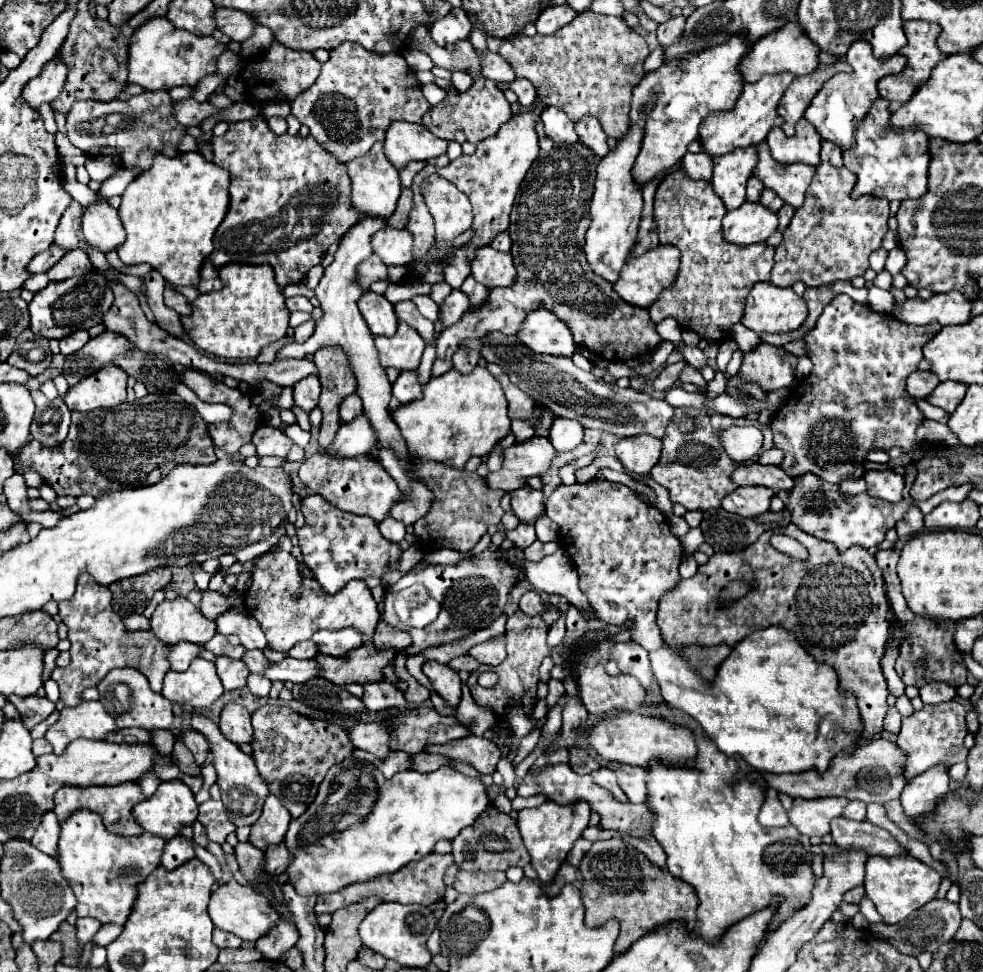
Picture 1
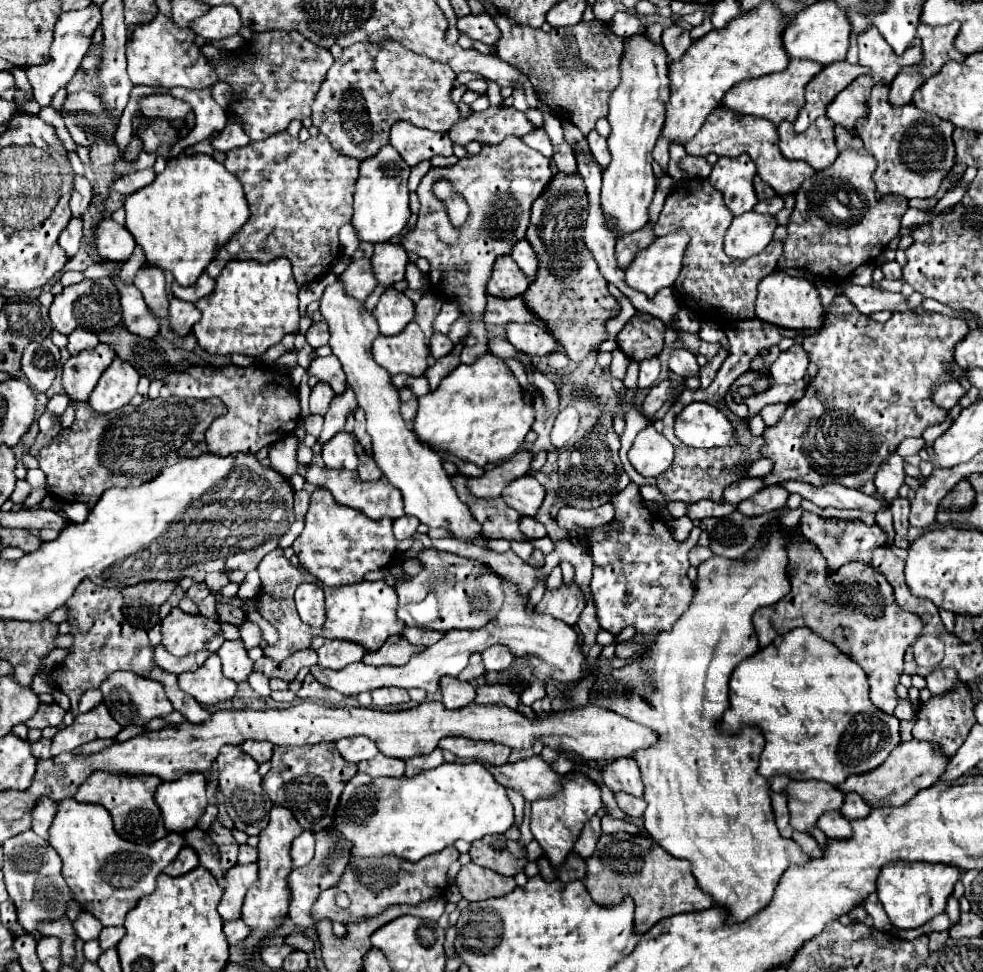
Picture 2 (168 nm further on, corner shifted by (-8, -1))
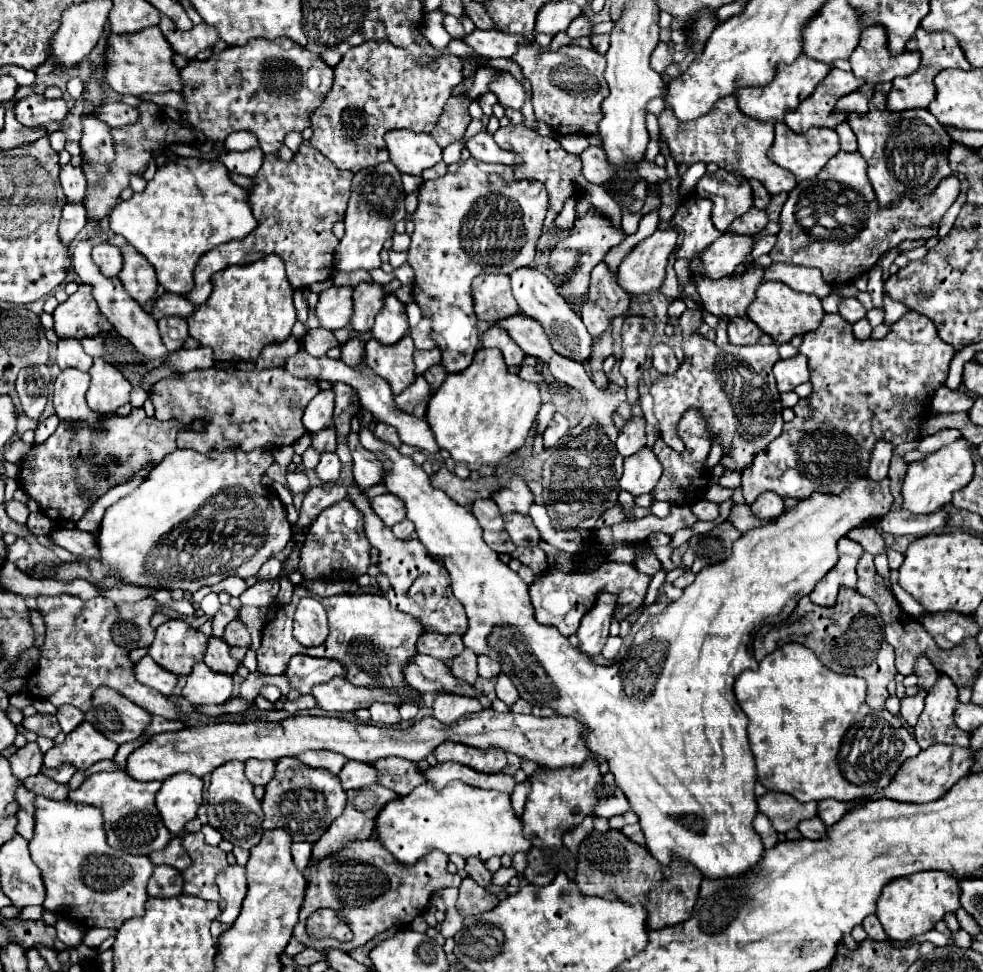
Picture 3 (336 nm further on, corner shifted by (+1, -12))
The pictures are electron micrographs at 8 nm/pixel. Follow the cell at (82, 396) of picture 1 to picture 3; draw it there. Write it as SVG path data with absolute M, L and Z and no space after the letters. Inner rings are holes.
M94 358L90 368L90 388L86 394L88 406L100 414L112 414L116 408L124 406L130 400L130 382L108 364L104 358Z

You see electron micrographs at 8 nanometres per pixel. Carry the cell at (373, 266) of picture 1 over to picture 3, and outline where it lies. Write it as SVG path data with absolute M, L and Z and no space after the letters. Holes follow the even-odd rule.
M340 286L324 290L318 298L314 312L322 328L332 332L338 328L346 328L352 316L352 290Z

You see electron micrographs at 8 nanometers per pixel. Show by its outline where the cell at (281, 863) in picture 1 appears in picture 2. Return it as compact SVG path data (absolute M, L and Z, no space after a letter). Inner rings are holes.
M303 831L291 845L291 861L293 861L293 869L307 865L313 859L313 851L315 851L315 837L311 831Z

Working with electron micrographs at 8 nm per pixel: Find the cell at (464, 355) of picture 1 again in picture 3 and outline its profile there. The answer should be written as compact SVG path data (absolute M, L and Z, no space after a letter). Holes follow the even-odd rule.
M468 158L450 164L446 176L424 182L420 186L418 200L418 210L412 214L416 228L408 250L408 262L414 268L414 302L420 306L422 316L432 320L430 338L442 352L446 372L458 374L472 362L480 344L470 284L478 274L512 274L516 268L530 266L534 262L536 242L542 236L542 222L548 210L548 194L540 182L518 180L512 174L512 166Z

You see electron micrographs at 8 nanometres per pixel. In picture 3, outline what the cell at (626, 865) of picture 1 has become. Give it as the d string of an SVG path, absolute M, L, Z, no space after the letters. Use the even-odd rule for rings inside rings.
M592 830L590 836L580 844L576 884L582 894L602 896L608 900L634 900L648 908L648 928L658 930L664 926L674 926L690 918L700 890L702 874L696 866L672 860L670 866L662 866L644 846L624 838L620 830L598 832Z

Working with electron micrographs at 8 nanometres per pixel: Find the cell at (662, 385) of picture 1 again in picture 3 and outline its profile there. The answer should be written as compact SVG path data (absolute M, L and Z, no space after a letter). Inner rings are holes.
M632 418L624 424L624 428L620 430L620 436L616 440L616 448L618 448L620 456L628 458L646 446L644 426L646 426L646 422L642 418Z

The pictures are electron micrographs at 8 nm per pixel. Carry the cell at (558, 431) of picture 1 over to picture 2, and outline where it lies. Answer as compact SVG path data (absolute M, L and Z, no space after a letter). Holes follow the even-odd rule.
M565 407L559 411L553 431L551 431L551 443L561 449L565 447L577 433L579 429L579 413L575 411L575 407Z

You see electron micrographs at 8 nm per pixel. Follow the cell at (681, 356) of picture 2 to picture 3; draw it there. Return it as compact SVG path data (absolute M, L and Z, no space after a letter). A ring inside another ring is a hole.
M656 344L654 346L654 354L652 354L652 366L660 372L660 374L674 374L676 368L680 366L680 362L676 360L674 352L670 346L666 344Z

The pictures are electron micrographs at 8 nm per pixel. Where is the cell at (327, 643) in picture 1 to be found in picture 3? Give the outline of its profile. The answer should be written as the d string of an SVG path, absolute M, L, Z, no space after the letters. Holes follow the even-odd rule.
M292 656L284 674L290 680L290 686L300 694L310 694L314 684L330 682L336 676L344 676L340 662L330 658L312 658L312 656Z

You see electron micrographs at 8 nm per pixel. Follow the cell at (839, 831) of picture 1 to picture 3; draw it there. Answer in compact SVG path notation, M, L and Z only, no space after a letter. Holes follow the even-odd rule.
M808 818L808 820L802 820L798 824L798 832L804 836L804 838L810 838L810 840L820 840L826 836L826 826L824 822L820 822L820 818Z

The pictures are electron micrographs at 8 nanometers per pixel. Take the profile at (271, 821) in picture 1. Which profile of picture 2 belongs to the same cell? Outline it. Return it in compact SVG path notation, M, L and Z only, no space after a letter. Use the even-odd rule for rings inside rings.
M273 805L269 813L269 825L259 833L259 881L247 891L245 903L243 903L243 921L251 927L249 937L245 939L247 947L253 947L261 937L277 929L289 909L289 887L287 887L287 875L291 871L291 859L289 859L289 847L291 841L301 833L301 825L297 819L293 819L293 813L287 807Z

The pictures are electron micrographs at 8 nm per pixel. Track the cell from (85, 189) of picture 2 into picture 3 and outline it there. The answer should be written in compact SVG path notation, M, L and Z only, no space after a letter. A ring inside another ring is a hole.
M72 162L64 164L60 172L60 182L62 182L68 202L80 202L84 198L86 178L84 178L82 166L72 166Z

